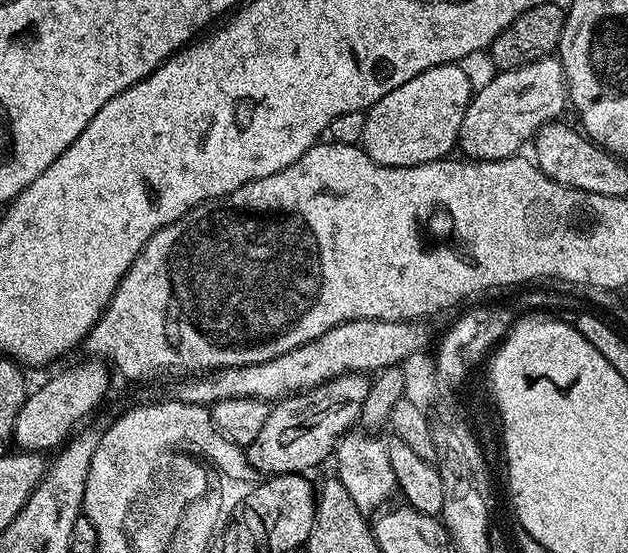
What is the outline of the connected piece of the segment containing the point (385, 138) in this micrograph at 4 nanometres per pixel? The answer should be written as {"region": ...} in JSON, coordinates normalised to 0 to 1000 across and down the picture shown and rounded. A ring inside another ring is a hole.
{"region":[[[732,114],[701,116],[691,123],[674,127],[674,134],[661,134],[654,148],[642,148],[642,156],[629,156],[623,170],[610,170],[604,184],[581,203],[578,250],[572,266],[600,297],[618,304],[653,304],[669,297],[683,297],[688,289],[705,289],[717,280],[715,273],[728,268],[728,242],[737,224],[737,206],[747,183],[753,177],[756,152],[747,146]]]}

